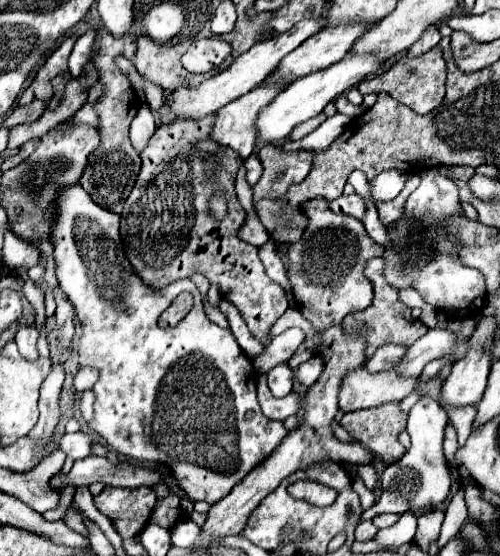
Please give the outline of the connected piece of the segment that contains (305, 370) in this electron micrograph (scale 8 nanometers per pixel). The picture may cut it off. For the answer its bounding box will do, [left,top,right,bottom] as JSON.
[297,355,325,387]

